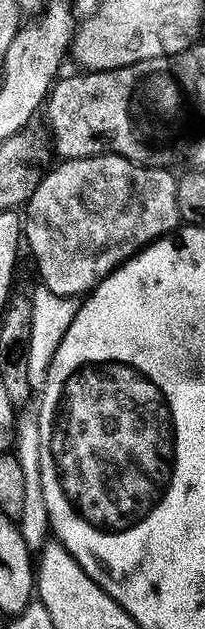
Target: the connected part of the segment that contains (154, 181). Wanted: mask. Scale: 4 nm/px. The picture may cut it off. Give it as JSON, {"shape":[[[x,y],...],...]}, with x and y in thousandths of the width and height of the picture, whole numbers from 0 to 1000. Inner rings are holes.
{"shape":[[[488,243],[488,245],[454,245],[439,250],[380,250],[380,251],[327,251],[307,253],[302,256],[288,256],[273,262],[259,262],[254,266],[239,266],[205,278],[200,289],[176,296],[176,299],[161,302],[156,312],[141,315],[137,321],[122,326],[117,331],[117,345],[112,345],[112,380],[122,385],[122,390],[137,388],[146,394],[146,401],[166,410],[166,417],[185,426],[185,432],[200,439],[195,445],[200,450],[234,456],[254,464],[302,469],[302,471],[390,471],[420,466],[434,466],[439,461],[463,458],[463,455],[478,453],[483,448],[493,448],[502,444],[522,440],[576,423],[595,421],[595,418],[615,417],[620,412],[629,412],[644,405],[668,404],[673,399],[683,399],[698,393],[707,393],[722,386],[751,385],[756,380],[785,378],[795,374],[834,370],[839,367],[859,366],[883,355],[883,343],[878,337],[868,334],[863,328],[863,318],[859,318],[859,308],[863,308],[863,281],[854,277],[844,278],[834,273],[834,269],[820,269],[815,266],[785,266],[785,264],[702,264],[683,262],[673,258],[634,256],[605,248],[585,248],[566,243]]]}

